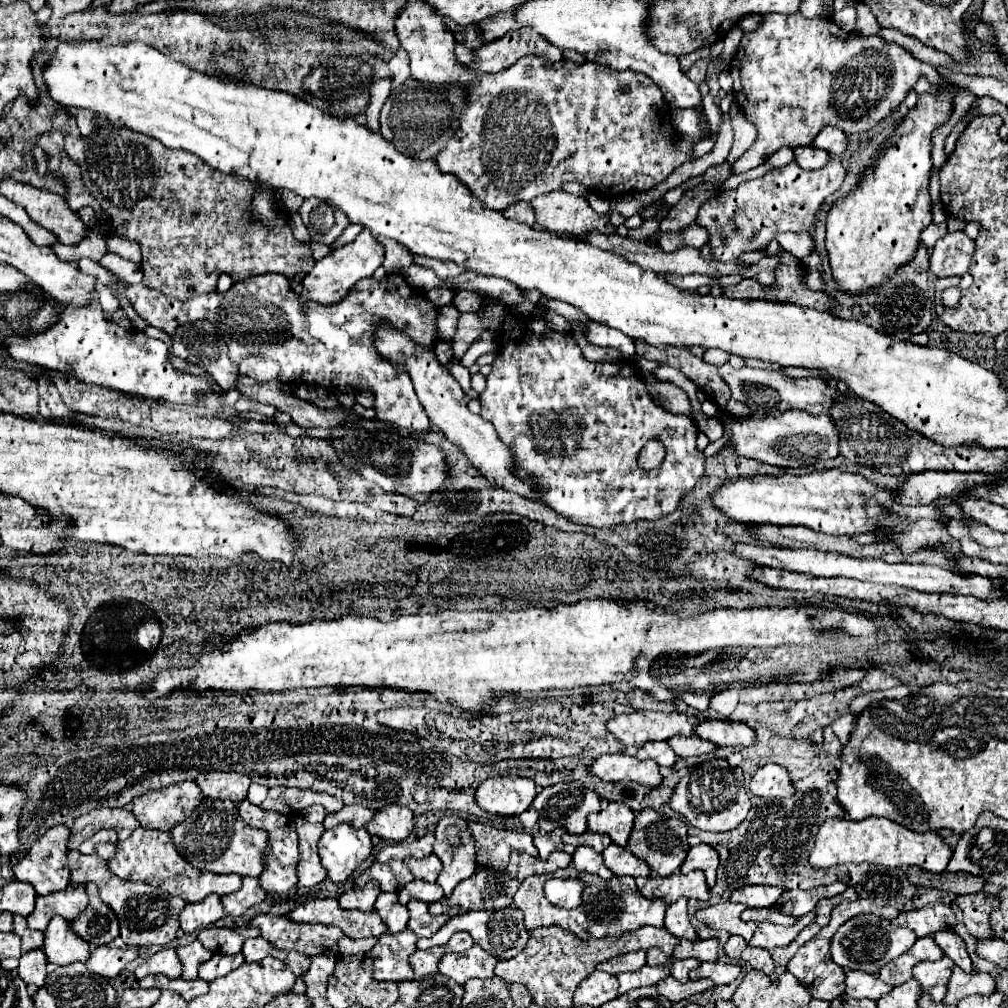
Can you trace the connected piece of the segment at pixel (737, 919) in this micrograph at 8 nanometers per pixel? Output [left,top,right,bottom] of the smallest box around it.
[695,901,757,941]

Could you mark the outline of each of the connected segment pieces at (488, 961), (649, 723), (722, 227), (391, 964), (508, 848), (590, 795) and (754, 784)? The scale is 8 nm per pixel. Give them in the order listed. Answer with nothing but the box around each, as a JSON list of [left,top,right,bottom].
[[439,945,497,985],[607,711,697,747],[695,157,845,261],[369,929,417,983],[469,821,539,869],[533,783,601,835],[749,765,795,799]]

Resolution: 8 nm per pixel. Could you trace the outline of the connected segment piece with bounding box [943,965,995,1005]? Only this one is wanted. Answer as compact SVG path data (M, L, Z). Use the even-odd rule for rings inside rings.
M953 967L953 975L949 981L949 991L943 999L947 1005L957 1005L963 997L969 995L991 995L995 991L995 979L987 973L965 973L961 967Z

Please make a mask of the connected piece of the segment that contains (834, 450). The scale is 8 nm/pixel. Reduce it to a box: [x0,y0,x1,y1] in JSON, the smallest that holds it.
[725,413,839,467]

